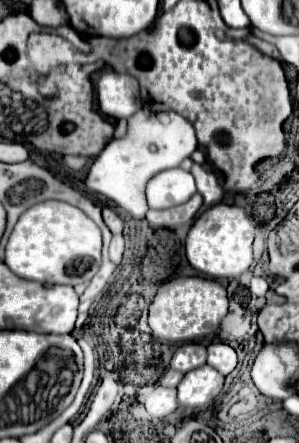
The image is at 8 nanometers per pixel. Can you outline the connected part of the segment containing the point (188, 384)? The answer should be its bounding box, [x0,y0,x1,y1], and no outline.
[179,364,225,408]

